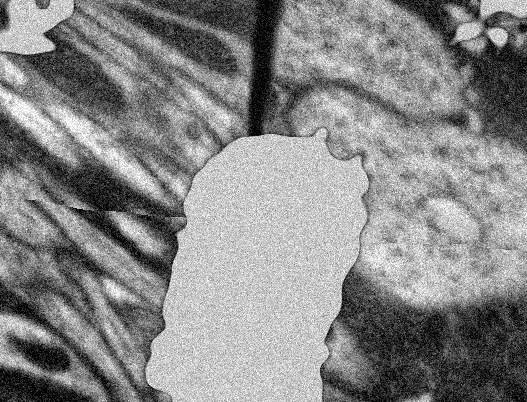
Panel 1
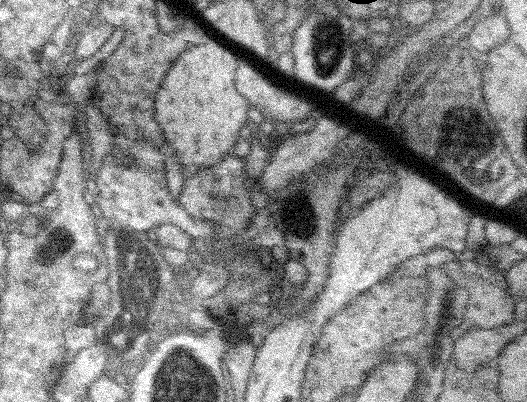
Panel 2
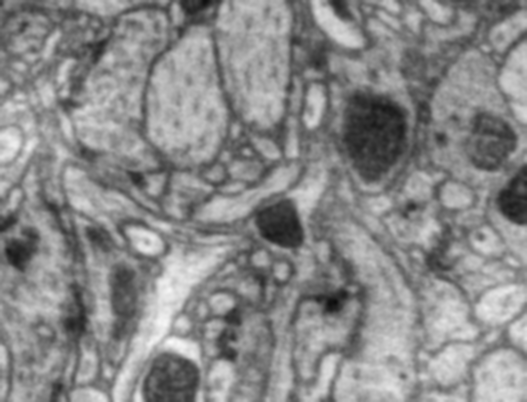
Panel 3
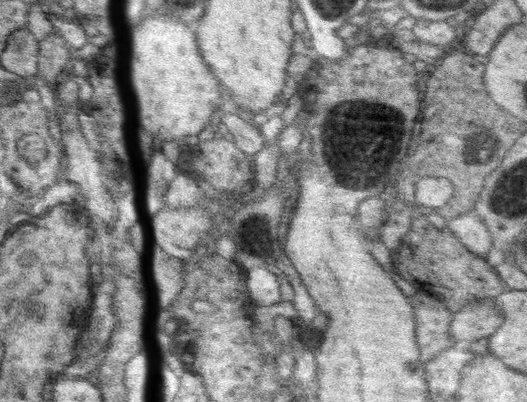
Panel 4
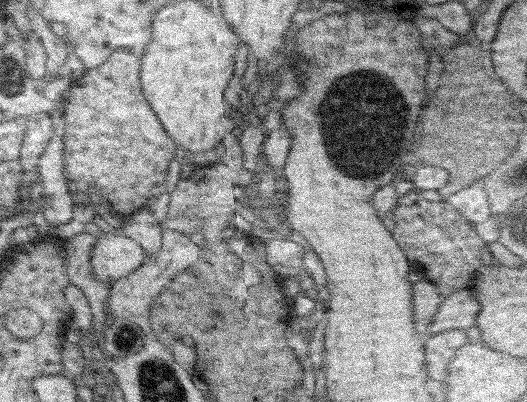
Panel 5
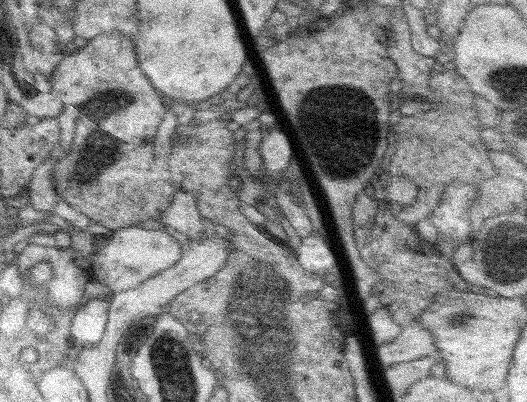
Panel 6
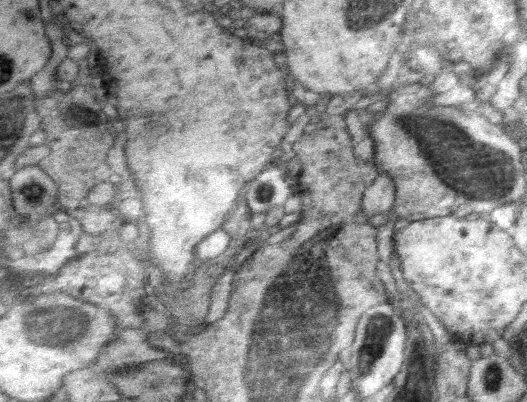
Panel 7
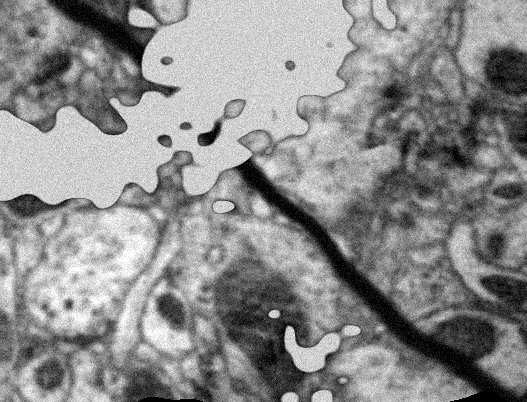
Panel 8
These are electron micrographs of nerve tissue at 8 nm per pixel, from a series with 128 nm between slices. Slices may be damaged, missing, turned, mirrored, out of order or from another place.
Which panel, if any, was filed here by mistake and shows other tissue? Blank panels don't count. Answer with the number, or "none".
1

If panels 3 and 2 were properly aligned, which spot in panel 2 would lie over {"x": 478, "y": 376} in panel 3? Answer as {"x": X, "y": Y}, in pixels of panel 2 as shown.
{"x": 501, "y": 368}

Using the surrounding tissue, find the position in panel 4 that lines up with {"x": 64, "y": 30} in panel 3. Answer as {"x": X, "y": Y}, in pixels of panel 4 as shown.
{"x": 58, "y": 33}

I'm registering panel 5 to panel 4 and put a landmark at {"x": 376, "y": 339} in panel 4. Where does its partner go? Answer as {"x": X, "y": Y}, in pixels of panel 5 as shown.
{"x": 382, "y": 311}

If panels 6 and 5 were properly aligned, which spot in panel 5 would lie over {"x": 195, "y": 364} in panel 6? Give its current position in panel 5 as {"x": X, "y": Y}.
{"x": 183, "y": 385}

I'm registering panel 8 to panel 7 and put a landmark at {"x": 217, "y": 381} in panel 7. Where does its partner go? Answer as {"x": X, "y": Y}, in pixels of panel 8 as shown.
{"x": 339, "y": 364}

